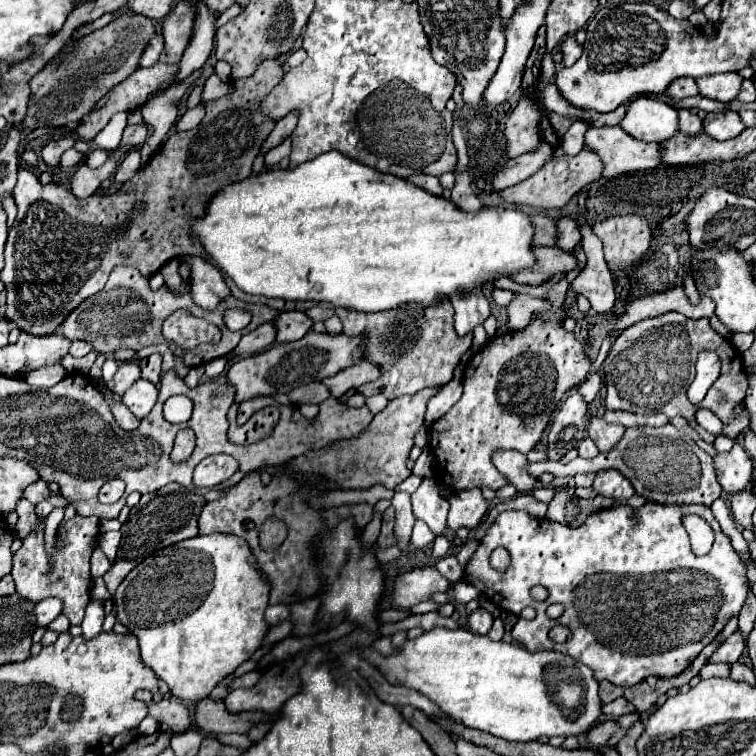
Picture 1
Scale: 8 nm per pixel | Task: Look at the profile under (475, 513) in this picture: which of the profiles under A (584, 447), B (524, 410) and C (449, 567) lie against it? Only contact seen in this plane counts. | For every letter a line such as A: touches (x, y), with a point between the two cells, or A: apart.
A: apart
B: touches (466, 489)
C: apart

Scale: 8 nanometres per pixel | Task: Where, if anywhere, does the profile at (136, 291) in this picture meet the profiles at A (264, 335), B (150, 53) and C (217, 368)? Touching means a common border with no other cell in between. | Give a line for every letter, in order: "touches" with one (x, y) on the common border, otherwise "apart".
A: touches (251, 331)
B: apart
C: touches (214, 359)

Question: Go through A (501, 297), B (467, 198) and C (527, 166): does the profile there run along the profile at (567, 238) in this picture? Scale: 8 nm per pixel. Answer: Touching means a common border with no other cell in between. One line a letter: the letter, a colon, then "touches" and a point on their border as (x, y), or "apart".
A: apart
B: apart
C: apart

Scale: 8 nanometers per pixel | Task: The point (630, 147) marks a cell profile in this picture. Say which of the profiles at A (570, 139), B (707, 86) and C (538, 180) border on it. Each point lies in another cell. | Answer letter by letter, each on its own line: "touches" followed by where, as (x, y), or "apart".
A: touches (583, 136)
B: apart
C: touches (597, 156)

